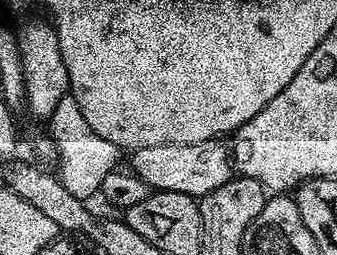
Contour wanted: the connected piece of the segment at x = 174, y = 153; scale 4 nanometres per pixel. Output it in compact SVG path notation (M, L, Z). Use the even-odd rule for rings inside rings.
M220 140L200 141L199 143L163 143L151 147L139 147L132 150L133 165L131 171L143 183L149 185L150 190L163 193L182 193L194 199L206 197L215 187L223 187L235 175L235 166L231 160L231 153L228 148L221 146Z

